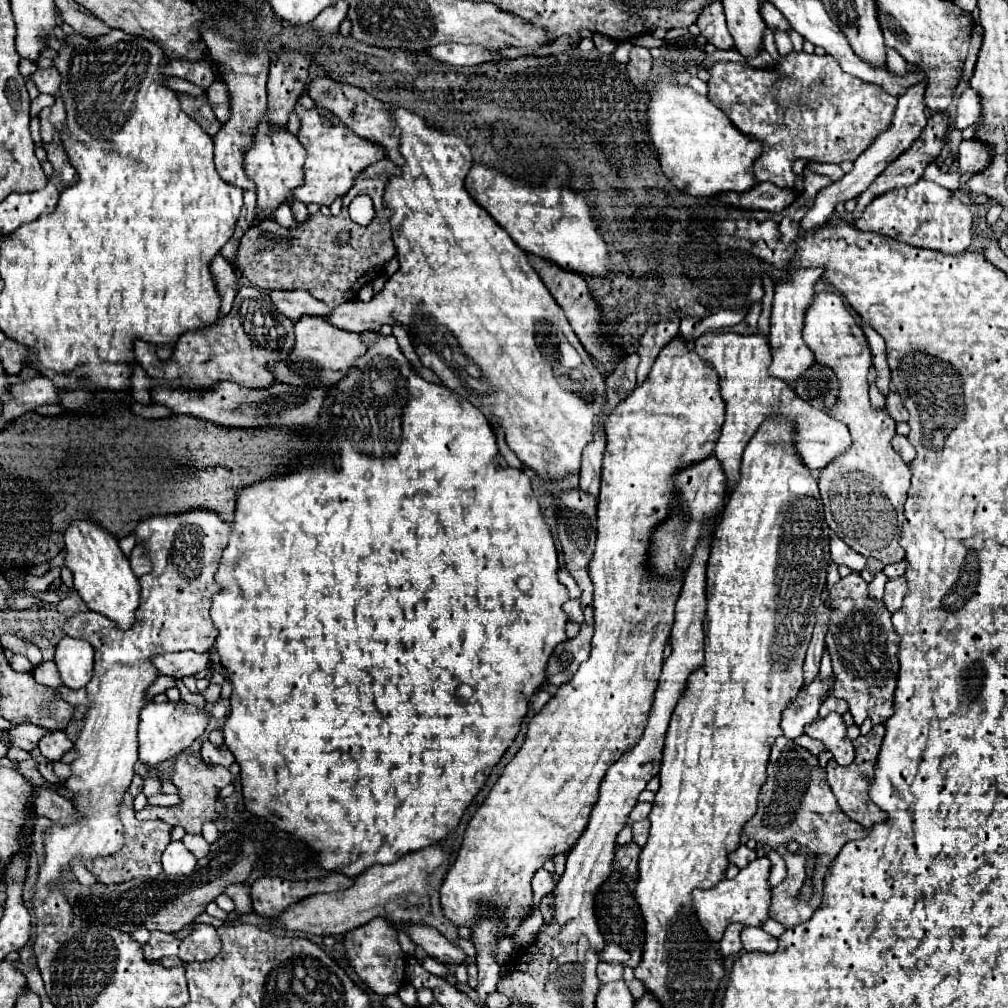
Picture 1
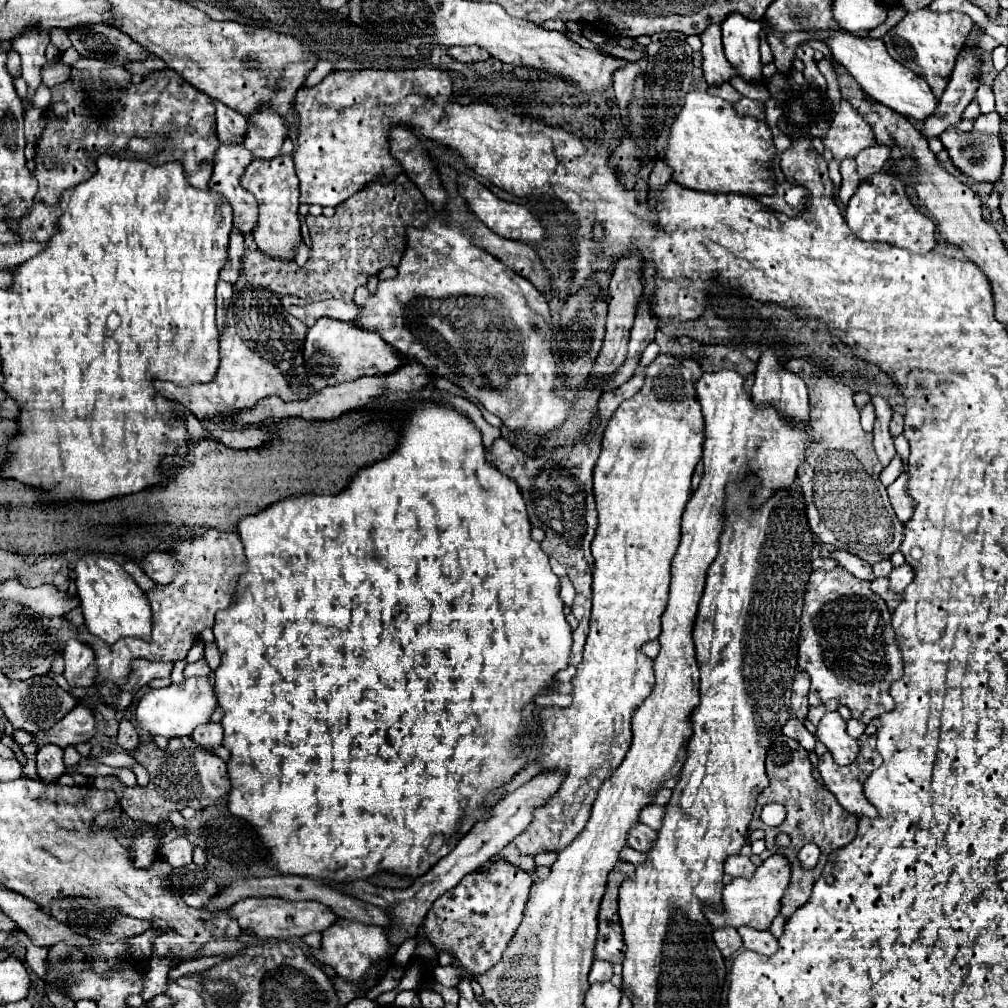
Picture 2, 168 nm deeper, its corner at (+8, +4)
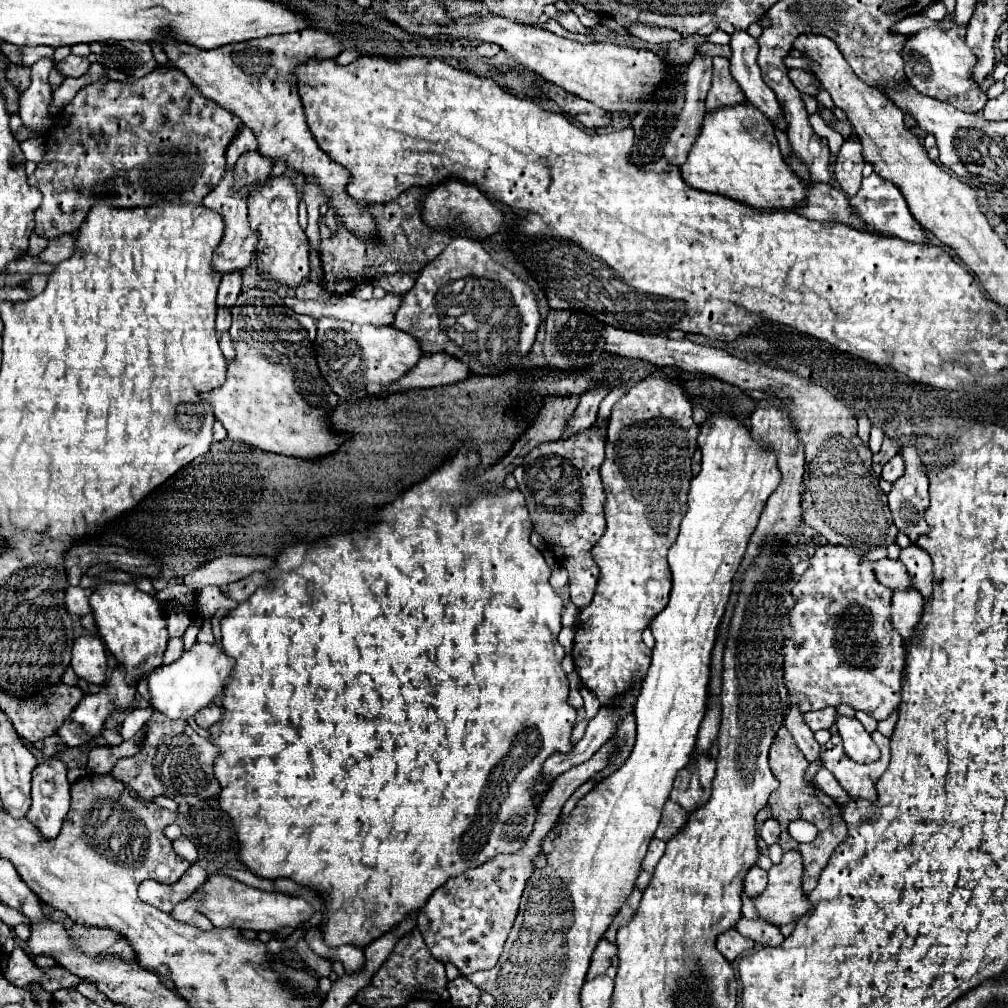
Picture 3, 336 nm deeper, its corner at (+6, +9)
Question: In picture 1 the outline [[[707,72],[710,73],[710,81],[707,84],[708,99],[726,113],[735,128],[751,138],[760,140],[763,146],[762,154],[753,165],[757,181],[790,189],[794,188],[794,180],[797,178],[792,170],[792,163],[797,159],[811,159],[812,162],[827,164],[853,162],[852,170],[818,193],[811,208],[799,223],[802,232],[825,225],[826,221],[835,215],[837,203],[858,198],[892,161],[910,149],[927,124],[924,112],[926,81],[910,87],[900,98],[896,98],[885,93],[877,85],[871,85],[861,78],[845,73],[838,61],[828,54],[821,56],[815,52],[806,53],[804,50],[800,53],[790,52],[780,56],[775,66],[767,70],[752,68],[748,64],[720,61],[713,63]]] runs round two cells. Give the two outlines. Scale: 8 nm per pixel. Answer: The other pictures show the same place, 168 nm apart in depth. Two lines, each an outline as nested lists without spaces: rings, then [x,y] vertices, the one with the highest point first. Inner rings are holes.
[[[804,50],[780,56],[775,66],[767,70],[720,61],[713,63],[707,72],[710,73],[708,99],[726,113],[735,128],[760,140],[763,146],[762,154],[753,165],[756,180],[780,188],[794,188],[797,177],[792,163],[797,159],[827,164],[856,161],[873,145],[874,140],[890,128],[898,103],[898,98],[888,95],[877,85],[845,73],[834,57],[816,55],[815,52],[809,54]]]
[[[923,81],[919,85],[914,85],[914,87],[907,89],[906,93],[898,98],[890,128],[885,133],[882,133],[877,140],[874,140],[873,145],[870,145],[870,148],[866,149],[866,152],[862,153],[853,162],[852,170],[844,174],[840,180],[832,182],[829,187],[825,187],[825,189],[822,189],[822,192],[818,193],[811,208],[807,210],[804,219],[799,223],[802,232],[817,229],[818,226],[825,225],[826,221],[835,215],[837,203],[858,198],[876,180],[876,177],[881,175],[884,169],[892,164],[892,161],[895,161],[902,153],[910,149],[910,146],[920,137],[922,130],[924,130],[927,124],[927,117],[924,112],[924,108],[926,107],[924,101],[925,90],[926,81]]]

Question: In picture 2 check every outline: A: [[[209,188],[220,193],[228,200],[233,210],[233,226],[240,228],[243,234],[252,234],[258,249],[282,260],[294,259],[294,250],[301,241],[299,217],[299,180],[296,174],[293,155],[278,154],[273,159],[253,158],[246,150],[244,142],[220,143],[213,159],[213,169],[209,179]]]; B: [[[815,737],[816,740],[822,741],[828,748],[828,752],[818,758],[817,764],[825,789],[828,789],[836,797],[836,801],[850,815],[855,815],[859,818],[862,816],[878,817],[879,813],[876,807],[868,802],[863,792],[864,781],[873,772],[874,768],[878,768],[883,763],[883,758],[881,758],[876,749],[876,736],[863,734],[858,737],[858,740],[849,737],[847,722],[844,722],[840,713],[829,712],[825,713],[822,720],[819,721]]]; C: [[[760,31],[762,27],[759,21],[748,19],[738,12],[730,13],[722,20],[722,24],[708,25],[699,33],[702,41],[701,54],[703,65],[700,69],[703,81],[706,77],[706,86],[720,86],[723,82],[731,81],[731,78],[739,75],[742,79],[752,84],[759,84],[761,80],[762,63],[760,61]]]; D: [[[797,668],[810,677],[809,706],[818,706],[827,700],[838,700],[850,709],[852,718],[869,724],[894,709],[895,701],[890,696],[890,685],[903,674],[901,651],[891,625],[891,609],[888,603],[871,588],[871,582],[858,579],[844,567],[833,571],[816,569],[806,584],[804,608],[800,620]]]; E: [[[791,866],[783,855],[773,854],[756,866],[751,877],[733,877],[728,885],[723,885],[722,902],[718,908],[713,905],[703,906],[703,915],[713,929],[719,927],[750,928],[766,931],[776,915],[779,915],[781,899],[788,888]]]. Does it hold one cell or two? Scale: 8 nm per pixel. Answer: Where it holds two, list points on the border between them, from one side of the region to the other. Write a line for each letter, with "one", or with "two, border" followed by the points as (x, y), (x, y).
A: two, border (252, 157), (240, 178), (240, 183), (253, 196), (257, 204), (257, 218), (251, 233)
B: two, border (858, 740), (858, 752), (855, 758), (848, 764), (838, 764), (828, 752)
C: two, border (721, 24), (720, 34), (723, 52), (725, 58), (736, 70), (737, 74)
D: one
E: one

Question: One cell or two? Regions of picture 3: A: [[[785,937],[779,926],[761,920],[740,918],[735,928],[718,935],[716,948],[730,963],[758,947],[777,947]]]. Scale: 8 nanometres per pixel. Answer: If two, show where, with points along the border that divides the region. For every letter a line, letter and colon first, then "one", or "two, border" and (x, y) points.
A: two, border (734, 928), (745, 937), (750, 938), (758, 946)

